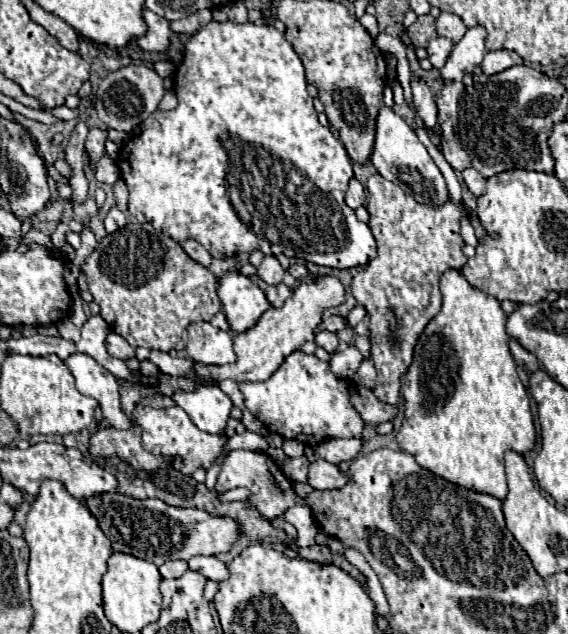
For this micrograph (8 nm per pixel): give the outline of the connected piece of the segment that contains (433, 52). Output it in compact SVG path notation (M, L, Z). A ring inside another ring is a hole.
M432 38L430 40L430 44L428 44L428 60L432 62L432 66L434 68L442 68L444 66L444 62L446 62L446 58L450 56L450 52L452 52L452 48L454 48L454 44L448 40L448 38Z

